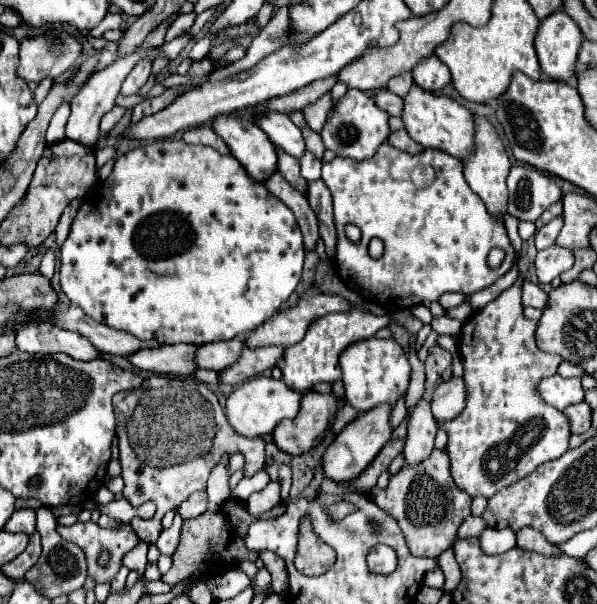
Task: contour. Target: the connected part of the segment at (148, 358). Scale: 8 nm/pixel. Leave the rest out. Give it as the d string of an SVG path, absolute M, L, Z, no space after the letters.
M163 344L157 348L141 348L129 356L129 362L153 374L173 374L187 376L193 374L197 366L193 366L193 350L197 346L187 344Z

